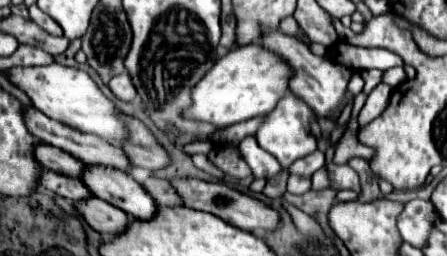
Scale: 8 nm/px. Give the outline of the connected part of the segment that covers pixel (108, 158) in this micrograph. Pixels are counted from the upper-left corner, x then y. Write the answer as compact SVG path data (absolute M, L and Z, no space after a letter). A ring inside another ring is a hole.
M24 106L24 122L26 122L28 132L32 132L34 138L38 138L40 142L52 144L56 148L62 148L64 152L72 154L74 158L80 158L84 164L102 164L102 166L112 166L112 168L124 170L124 172L130 172L130 168L132 168L126 154L118 146L110 146L108 142L100 140L96 134L84 134L80 130L72 130L70 126L64 126L62 122L56 122L52 118L48 118L46 114L40 114L40 110L36 110L34 106Z

